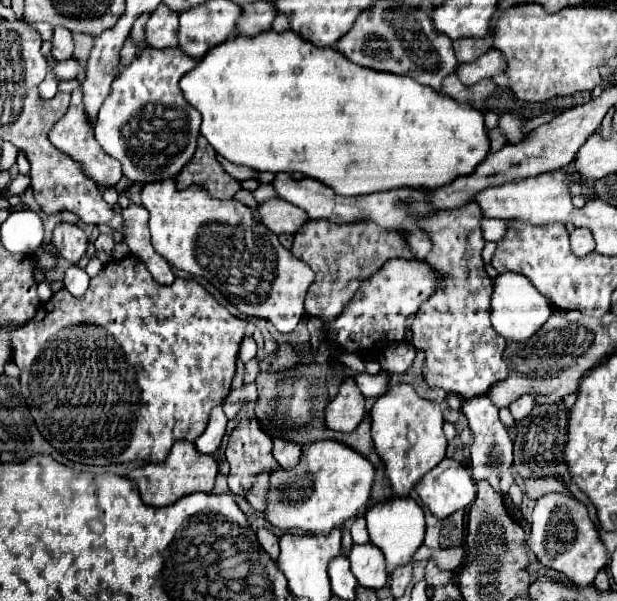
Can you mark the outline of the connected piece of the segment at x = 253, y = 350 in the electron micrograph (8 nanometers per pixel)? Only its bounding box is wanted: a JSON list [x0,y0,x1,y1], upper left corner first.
[239,338,257,364]

